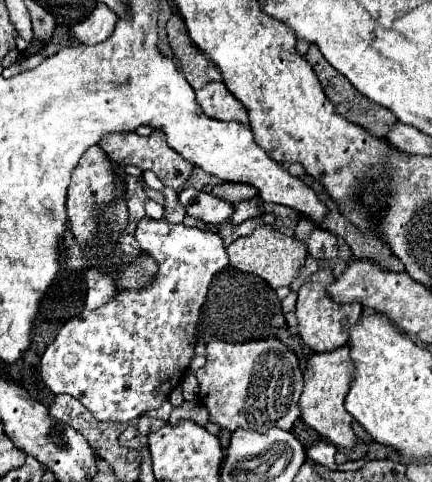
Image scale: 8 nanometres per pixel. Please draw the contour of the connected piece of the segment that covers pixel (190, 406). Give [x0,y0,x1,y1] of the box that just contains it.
[169,401,209,427]

